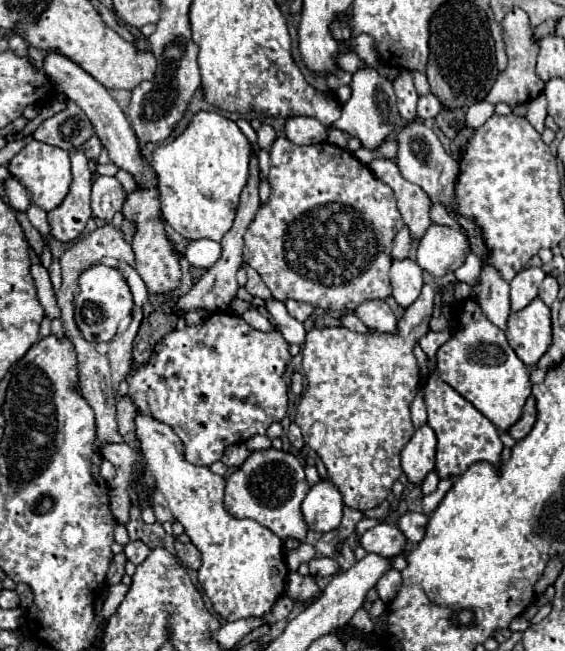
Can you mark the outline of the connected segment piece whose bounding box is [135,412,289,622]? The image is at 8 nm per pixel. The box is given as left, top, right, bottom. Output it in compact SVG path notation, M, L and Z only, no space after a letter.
M137 412L135 436L155 488L165 496L173 516L183 524L185 534L201 552L199 584L211 598L215 612L227 622L267 614L283 594L289 574L283 540L255 520L235 520L229 516L223 508L225 478L213 474L209 468L189 464L183 456L183 442L171 426Z

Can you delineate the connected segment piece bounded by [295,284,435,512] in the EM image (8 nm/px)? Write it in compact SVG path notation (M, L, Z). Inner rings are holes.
M425 284L421 296L405 308L405 314L397 322L397 332L367 332L357 334L345 326L331 328L313 328L307 332L303 346L303 370L307 376L307 390L301 396L301 402L295 412L295 424L303 432L305 444L309 444L317 456L323 460L329 480L341 492L343 502L349 508L367 512L369 508L379 506L391 492L393 482L403 474L399 452L409 442L415 432L411 424L409 404L415 398L419 386L419 364L415 364L413 346L421 334L429 332L429 318L433 312L435 290L431 284Z

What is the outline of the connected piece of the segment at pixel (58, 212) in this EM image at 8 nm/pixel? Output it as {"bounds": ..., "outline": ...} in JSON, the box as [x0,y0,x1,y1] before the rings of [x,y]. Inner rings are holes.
{"bounds":[47,152,93,242],"outline":[[[69,152],[73,166],[73,182],[67,198],[47,214],[47,222],[51,226],[51,236],[59,242],[75,240],[87,220],[93,216],[89,208],[91,194],[91,170],[87,166],[87,156],[81,152]]]}

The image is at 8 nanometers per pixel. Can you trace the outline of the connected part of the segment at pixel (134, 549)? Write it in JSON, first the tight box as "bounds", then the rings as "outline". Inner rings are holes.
{"bounds":[125,540,149,564],"outline":[[[135,540],[135,542],[129,542],[129,544],[125,546],[125,556],[127,556],[127,560],[131,560],[133,564],[141,564],[141,562],[149,556],[149,548],[147,548],[143,542]]]}

